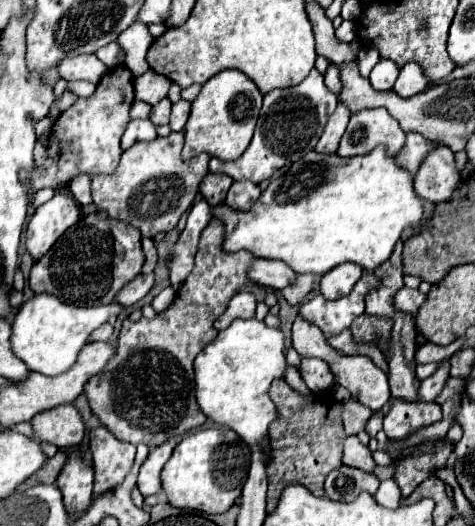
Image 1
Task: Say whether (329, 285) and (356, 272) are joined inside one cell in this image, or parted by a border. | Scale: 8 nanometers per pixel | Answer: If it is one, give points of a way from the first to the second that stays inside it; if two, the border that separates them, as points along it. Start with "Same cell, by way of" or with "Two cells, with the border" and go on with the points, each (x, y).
Same cell, by way of (348, 282)

